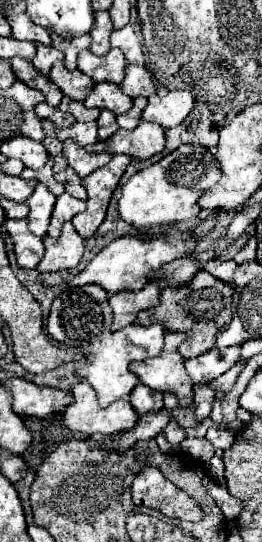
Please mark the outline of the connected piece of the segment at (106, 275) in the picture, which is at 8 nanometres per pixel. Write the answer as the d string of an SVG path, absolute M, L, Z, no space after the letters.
M176 230L170 232L170 236L160 236L160 238L150 238L150 240L140 240L140 238L120 238L108 244L104 250L100 250L90 264L72 278L68 286L86 286L86 284L98 284L102 286L108 294L118 294L122 290L140 290L150 278L148 274L156 274L164 262L172 262L174 258L188 256L194 250L194 238L188 234L180 234Z

